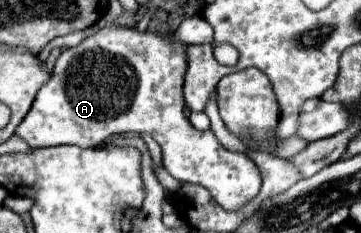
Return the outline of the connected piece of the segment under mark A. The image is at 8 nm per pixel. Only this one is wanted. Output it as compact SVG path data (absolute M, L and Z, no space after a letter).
M104 26L100 28L100 32L88 36L78 46L64 50L60 54L48 84L42 86L40 92L36 94L36 102L30 108L28 116L22 120L22 124L16 128L16 134L22 140L26 140L30 148L60 146L60 144L94 148L114 134L124 134L124 132L150 134L160 144L164 168L174 178L208 188L214 200L226 210L232 212L240 210L250 200L254 200L260 192L258 168L248 156L226 150L210 130L200 132L190 124L190 120L184 114L184 98L182 98L186 68L188 68L186 44L178 42L174 34Z

